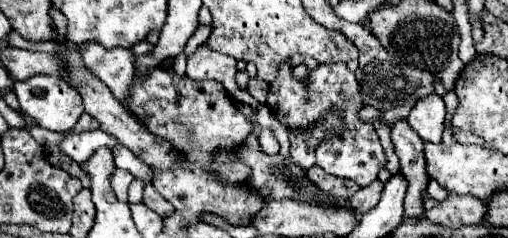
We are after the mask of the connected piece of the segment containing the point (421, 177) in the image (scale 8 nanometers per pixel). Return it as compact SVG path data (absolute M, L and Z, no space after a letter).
M398 120L392 126L392 142L396 146L396 154L400 158L400 172L408 180L408 192L404 200L404 214L422 216L422 192L428 186L430 176L426 174L426 158L424 158L424 142L422 138L408 126L406 120Z

